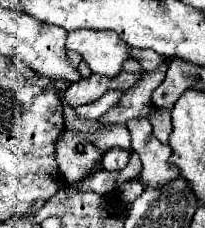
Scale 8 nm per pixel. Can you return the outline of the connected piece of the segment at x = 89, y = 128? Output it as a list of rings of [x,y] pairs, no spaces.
[[[52,80],[62,106],[64,106],[64,124],[68,130],[74,130],[84,136],[90,144],[94,144],[102,154],[114,146],[130,148],[130,134],[124,124],[102,124],[100,120],[82,120],[76,116],[76,110],[64,102],[64,92],[68,88],[68,80]]]

